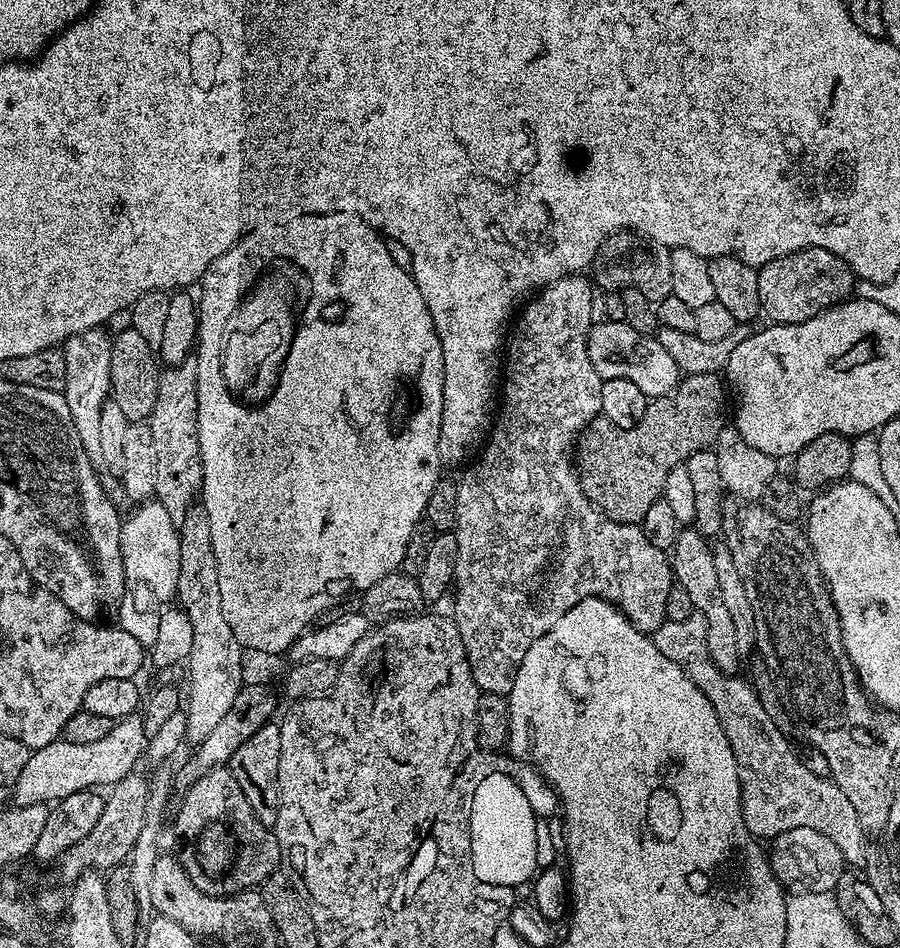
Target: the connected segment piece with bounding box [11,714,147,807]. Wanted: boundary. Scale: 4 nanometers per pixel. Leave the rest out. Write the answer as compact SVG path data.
M141 715L124 716L113 723L109 734L95 742L72 743L63 738L31 751L11 794L13 803L22 805L53 804L70 794L111 788L122 778L131 775L138 760L147 751L147 736Z

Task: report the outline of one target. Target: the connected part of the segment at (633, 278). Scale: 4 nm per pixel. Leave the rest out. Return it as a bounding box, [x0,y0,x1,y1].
[590,230,672,302]

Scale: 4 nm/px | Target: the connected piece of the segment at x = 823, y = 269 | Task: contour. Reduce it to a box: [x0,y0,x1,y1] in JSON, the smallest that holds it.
[758,248,854,324]

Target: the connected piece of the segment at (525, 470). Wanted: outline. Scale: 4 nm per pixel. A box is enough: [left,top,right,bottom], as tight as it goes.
[454,274,674,698]

